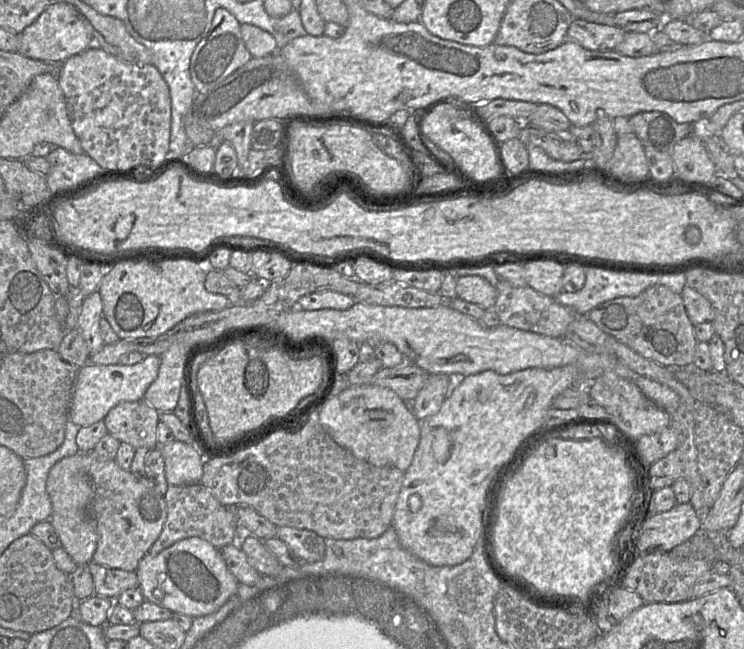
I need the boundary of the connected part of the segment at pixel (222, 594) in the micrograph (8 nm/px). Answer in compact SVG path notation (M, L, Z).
M198 537L175 542L156 555L146 553L136 569L145 601L196 618L215 613L237 593L239 581L229 571L220 549Z

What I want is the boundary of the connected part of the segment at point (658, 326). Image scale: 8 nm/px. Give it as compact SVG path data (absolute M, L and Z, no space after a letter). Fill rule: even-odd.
M663 285L648 287L636 297L618 297L590 310L588 318L603 332L633 351L667 368L692 365L698 341L680 294Z

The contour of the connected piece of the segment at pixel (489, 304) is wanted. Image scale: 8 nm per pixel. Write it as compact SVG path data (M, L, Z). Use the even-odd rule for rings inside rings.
M460 275L457 278L457 297L482 307L493 310L496 301L496 289L484 278L477 275Z

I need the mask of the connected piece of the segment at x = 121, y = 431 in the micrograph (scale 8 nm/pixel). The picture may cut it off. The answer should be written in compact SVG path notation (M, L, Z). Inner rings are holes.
M144 400L118 404L103 421L108 433L121 443L127 443L134 449L158 447L160 412Z

